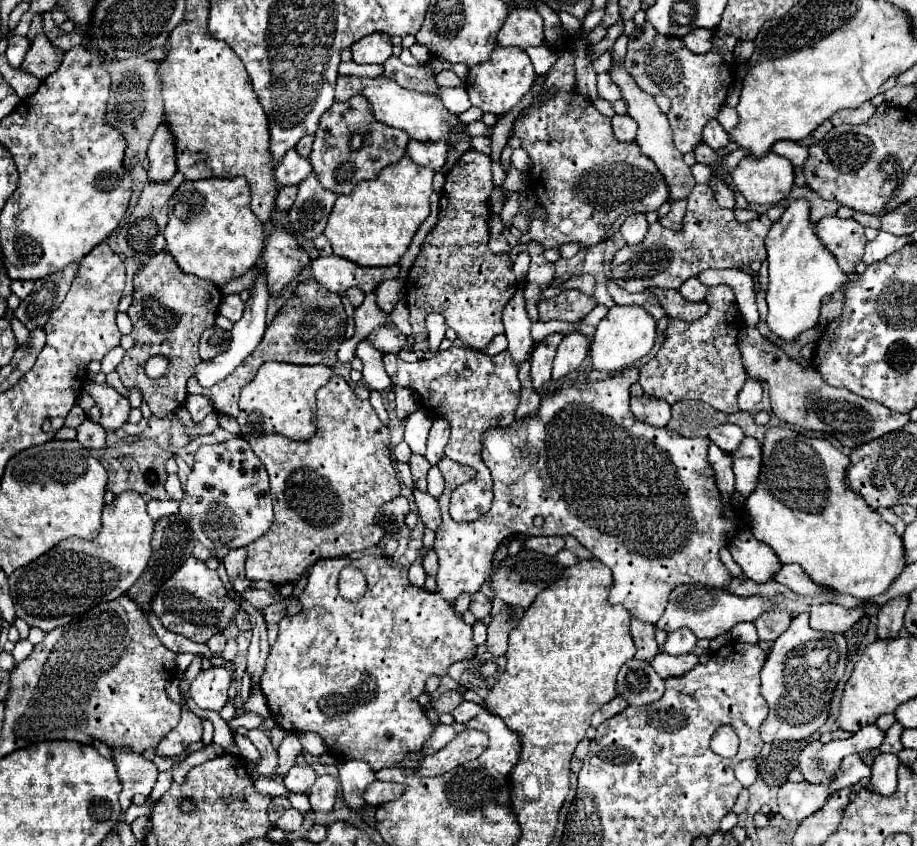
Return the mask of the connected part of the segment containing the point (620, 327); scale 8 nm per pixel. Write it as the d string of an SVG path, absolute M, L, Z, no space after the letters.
M614 305L614 307L610 307L608 315L598 323L596 333L590 341L592 365L594 365L594 369L606 371L606 373L622 371L622 369L634 365L638 359L642 359L652 349L654 339L656 339L656 321L642 307Z

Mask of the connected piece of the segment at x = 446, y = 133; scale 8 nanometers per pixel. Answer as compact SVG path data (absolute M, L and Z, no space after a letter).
M338 77L336 101L348 101L356 91L366 93L366 97L370 99L376 121L382 121L384 125L390 125L390 127L396 127L396 129L402 129L410 135L410 139L416 139L416 141L446 141L448 147L452 147L452 149L448 151L448 161L446 161L444 173L450 173L452 167L460 163L462 155L472 151L472 143L470 143L472 135L464 131L466 123L462 123L458 115L452 115L442 105L440 97L436 97L434 93L420 93L420 91L404 89L396 81L390 81L390 79L384 79L384 77L376 77L376 79Z

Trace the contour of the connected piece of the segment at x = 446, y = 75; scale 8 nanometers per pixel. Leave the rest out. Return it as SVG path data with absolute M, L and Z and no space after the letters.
M450 69L440 71L438 77L436 77L436 83L442 85L442 87L460 87L460 85L462 85L462 81L460 81L460 79L456 77L456 73L450 71Z

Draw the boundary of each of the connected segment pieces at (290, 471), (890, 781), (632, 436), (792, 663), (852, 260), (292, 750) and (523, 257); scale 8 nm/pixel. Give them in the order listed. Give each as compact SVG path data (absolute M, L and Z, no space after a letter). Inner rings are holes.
M332 375L330 381L318 391L318 433L304 443L290 445L284 437L258 437L248 439L256 457L266 465L270 475L270 493L274 503L274 529L248 545L246 577L286 585L298 581L316 561L328 557L348 557L350 553L378 545L384 531L374 523L378 509L398 497L400 481L390 459L390 429L380 423L370 401L358 399L354 389L340 377Z
M878 755L872 763L872 777L870 785L866 789L880 793L880 795L892 795L896 791L896 769L900 761L896 755Z
M626 369L610 379L604 379L604 381L594 381L594 383L564 383L554 395L546 395L542 399L542 405L540 405L540 411L538 415L532 415L532 417L526 417L522 419L520 423L514 423L510 425L510 429L496 429L496 431L486 431L484 433L484 449L482 449L482 461L486 463L486 467L490 469L490 475L492 475L492 481L494 481L494 501L492 501L492 507L486 515L482 515L480 519L472 521L472 523L456 523L450 513L448 513L448 503L450 503L450 493L476 477L476 471L466 467L466 465L458 465L454 461L450 461L448 457L442 457L442 461L438 463L438 469L442 471L444 479L446 479L446 489L444 493L440 495L438 503L440 503L440 511L442 511L442 529L436 533L436 541L434 541L434 551L438 555L438 561L440 561L440 569L438 569L438 575L436 575L436 593L440 593L448 603L454 603L460 595L474 595L482 583L486 581L486 577L490 575L490 569L492 569L492 557L494 557L494 551L498 549L498 545L506 539L506 537L512 537L512 535L556 535L556 537L564 537L564 535L572 535L578 539L578 543L582 543L592 555L594 559L602 561L606 567L610 567L612 571L612 577L614 577L614 585L612 585L612 591L610 591L610 603L620 603L624 605L632 617L640 619L640 621L656 621L664 609L666 609L666 601L668 601L668 595L672 593L672 589L680 583L700 583L700 585L706 585L706 587L714 587L714 589L728 589L728 585L732 583L732 575L730 571L726 569L726 565L720 561L718 557L718 551L722 547L728 547L732 543L732 539L744 531L744 529L750 529L750 517L746 513L746 507L744 505L738 505L734 501L726 501L718 487L716 487L716 479L712 475L712 469L710 469L710 463L708 463L708 448L710 440L705 437L682 437L678 433L670 433L670 429L662 427L662 429L656 429L656 427L650 427L646 423L640 423L636 419L632 419L632 411L630 411L630 395L628 395L628 387L632 383L638 381L638 369ZM726 511L732 511L734 517L726 517Z
M800 613L792 619L790 627L774 641L768 659L762 669L762 697L770 705L770 713L762 723L762 739L772 743L776 739L806 739L814 731L818 731L828 717L828 703L836 683L844 675L846 667L846 639L836 633L822 633L808 627L808 613Z
M836 215L822 217L814 225L816 235L820 237L822 245L836 257L840 271L846 277L852 277L856 265L862 261L864 255L864 227L854 219L840 219Z
M288 733L286 739L282 741L282 745L278 747L278 775L286 775L288 773L288 767L294 765L296 757L302 753L302 745L298 741L296 735Z
M522 251L520 255L516 255L516 261L514 261L514 273L516 273L518 283L526 283L528 263L530 263L530 257L528 257L528 253L526 253L526 251Z

